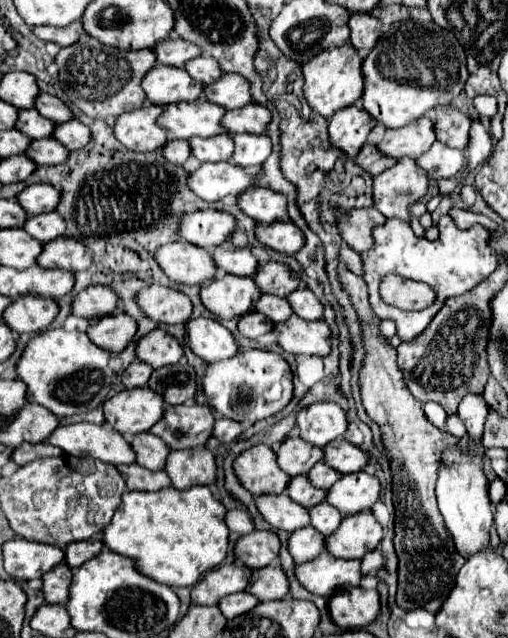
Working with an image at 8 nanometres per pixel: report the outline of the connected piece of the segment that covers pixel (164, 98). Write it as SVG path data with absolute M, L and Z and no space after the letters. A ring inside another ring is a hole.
M156 65L146 73L142 89L146 91L146 99L152 105L170 105L178 101L202 99L204 85L194 81L194 77L190 77L190 73L186 73L182 67Z

